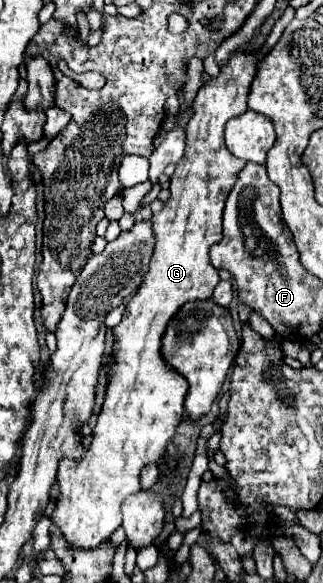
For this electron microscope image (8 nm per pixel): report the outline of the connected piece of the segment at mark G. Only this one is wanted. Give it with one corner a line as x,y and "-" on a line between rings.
237,50
229,62
221,68
217,78
205,82
193,102
193,118
187,124
187,146
181,162
177,164
171,176
171,196
165,202
165,208
153,214
153,230
155,230
155,252
151,256
149,272
143,278
143,286
139,286
137,294
127,302
123,320
113,328
115,334
115,350
113,350
113,376
107,384
105,402
97,424
93,428
93,442
87,448
85,456
75,462
63,458
57,470
59,494
55,496
55,508
51,512
51,524
59,528
65,536
67,544
79,550
93,550
99,548
117,528
119,528
119,506
127,496
141,492
139,474
147,464
163,464
165,462
165,448
171,442
175,428
183,416
183,398
187,394
187,382
175,374
169,366
165,366
163,358
159,358
159,338
167,322
173,314
189,300
207,300
211,298
215,286
219,284
219,270
209,262
209,246
217,244
221,236
221,214
225,206
225,198
235,184
235,174
245,166
241,158
235,158
223,138
223,128
229,118
235,118
247,110
247,94
251,80
255,76
257,58
253,54
245,54

